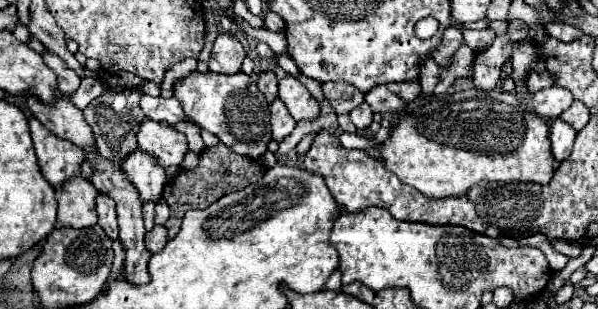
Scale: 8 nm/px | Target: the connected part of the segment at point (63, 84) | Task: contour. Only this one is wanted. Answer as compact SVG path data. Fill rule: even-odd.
M48 49L42 51L42 59L46 61L46 65L56 73L58 77L58 89L68 95L68 93L74 93L80 85L80 77L60 59L60 57L54 57L54 53L50 53Z

